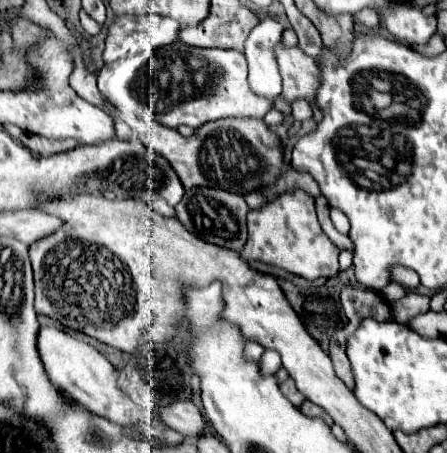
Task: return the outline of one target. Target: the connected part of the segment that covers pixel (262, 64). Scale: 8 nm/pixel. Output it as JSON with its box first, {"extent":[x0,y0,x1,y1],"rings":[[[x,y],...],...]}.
{"extent":[245,17,283,99],"rings":[[[273,17],[263,19],[245,41],[249,63],[249,85],[257,95],[275,99],[281,93],[281,75],[275,59],[275,45],[281,41],[283,25]]]}

